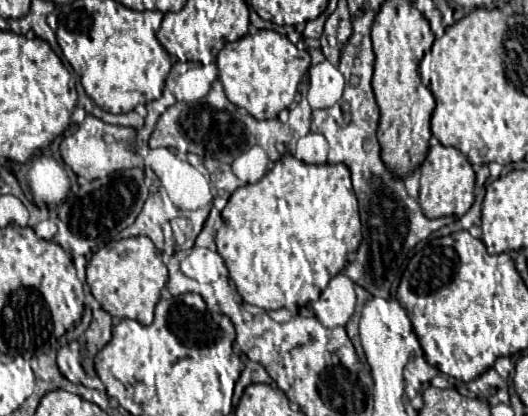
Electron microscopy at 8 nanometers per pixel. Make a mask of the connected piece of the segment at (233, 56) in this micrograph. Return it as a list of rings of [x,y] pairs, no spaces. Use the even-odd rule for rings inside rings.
[[[259,31],[245,35],[221,49],[217,55],[219,79],[223,83],[227,99],[247,109],[255,119],[275,119],[281,109],[287,109],[297,93],[297,85],[311,65],[311,57],[305,49],[297,49],[287,37],[277,31]]]

